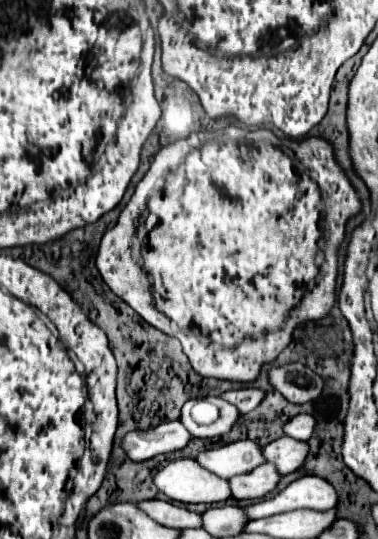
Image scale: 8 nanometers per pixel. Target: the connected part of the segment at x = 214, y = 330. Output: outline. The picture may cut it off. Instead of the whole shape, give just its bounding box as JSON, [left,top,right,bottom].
[96,126,360,382]

